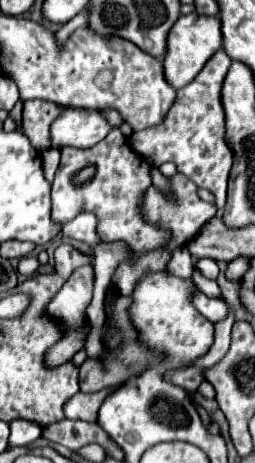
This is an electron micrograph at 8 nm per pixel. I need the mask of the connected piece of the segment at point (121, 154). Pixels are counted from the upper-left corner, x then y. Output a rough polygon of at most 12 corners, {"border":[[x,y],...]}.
{"border":[[111,129],[89,149],[63,147],[53,223],[81,211],[105,241],[135,253],[167,231],[139,213],[151,165]]}

